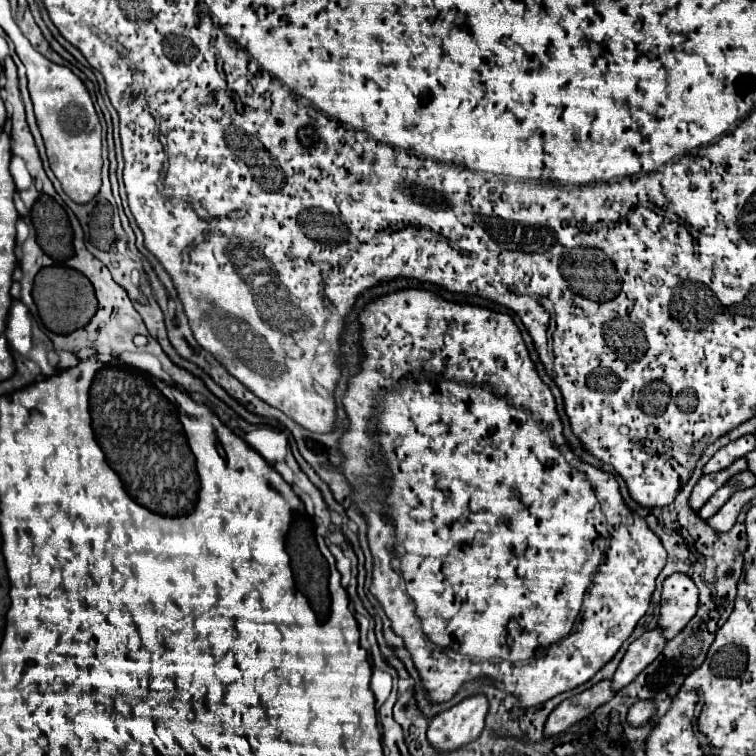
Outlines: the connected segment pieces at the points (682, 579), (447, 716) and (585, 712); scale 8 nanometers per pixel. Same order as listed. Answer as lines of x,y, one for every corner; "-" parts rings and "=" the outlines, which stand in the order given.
675,572
663,582
663,600
659,628
663,628
665,638
677,636
685,624
695,616
697,610
697,586
687,574
=
479,694
461,700
445,712
439,712
429,722
429,742
443,752
451,752
459,746
465,746
481,734
487,710
489,702
483,694
=
601,680
595,686
591,686
589,690
563,700
549,714
549,720
545,724
545,736
557,736
557,734
565,732
571,724
589,716
595,708
599,708
613,696
615,696
615,692
611,690
611,680

